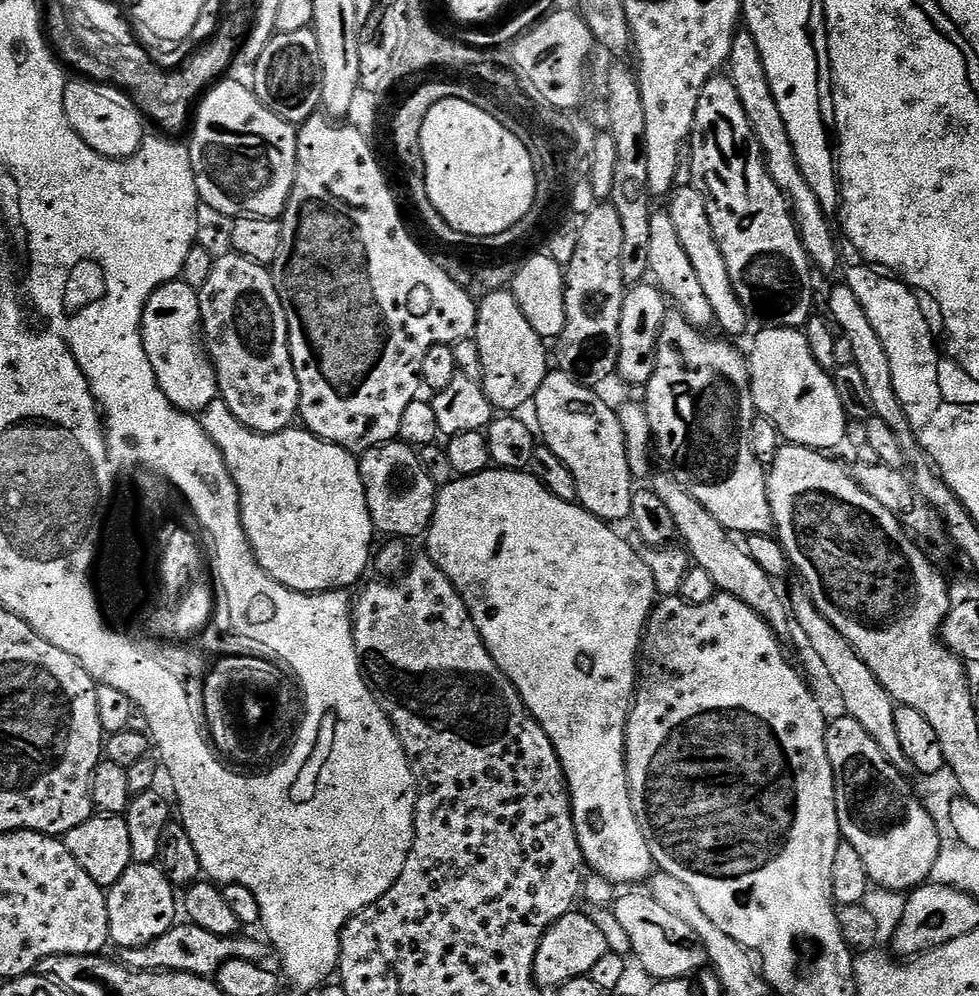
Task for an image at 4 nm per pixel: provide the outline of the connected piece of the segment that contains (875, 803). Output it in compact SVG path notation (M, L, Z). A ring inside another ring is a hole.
M847 714L837 715L829 723L826 750L836 779L836 809L840 834L847 844L858 850L862 863L866 865L869 881L875 887L877 884L880 888L889 888L890 891L901 894L920 887L929 879L934 862L937 861L939 836L934 819L927 813L915 787L910 782L908 785L909 777L888 761L878 742L874 742L874 738L870 738L870 734L866 734L866 730L862 730L862 726L858 726L858 722L851 720Z

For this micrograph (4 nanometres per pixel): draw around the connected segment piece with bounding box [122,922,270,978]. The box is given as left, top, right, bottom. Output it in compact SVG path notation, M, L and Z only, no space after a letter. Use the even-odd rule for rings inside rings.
M187 922L177 923L162 938L151 940L146 946L125 948L122 952L122 963L127 968L139 972L185 972L195 976L215 977L216 971L231 960L245 960L259 964L267 961L270 948L267 943L259 944L245 934L235 936L219 936L210 934L210 930L202 930L202 926L194 926Z

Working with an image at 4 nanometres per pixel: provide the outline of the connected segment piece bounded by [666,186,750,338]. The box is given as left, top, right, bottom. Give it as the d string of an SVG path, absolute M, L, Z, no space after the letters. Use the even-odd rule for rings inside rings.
M691 186L679 188L677 187L667 197L668 217L670 222L674 222L678 239L682 241L682 250L686 250L687 256L690 257L690 263L694 265L694 271L698 274L698 282L702 282L702 291L706 293L710 307L714 309L715 327L721 328L719 331L725 337L736 338L732 336L740 336L747 330L750 314L742 306L742 302L730 282L730 270L726 268L726 258L722 258L722 250L714 238L714 230L710 226L710 214L706 214L706 202L702 198L702 194Z

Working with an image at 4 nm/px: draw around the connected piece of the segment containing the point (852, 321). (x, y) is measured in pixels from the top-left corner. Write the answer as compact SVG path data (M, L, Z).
M840 282L840 285L829 294L828 312L831 323L843 336L850 338L850 347L854 350L852 363L858 366L858 370L862 370L862 378L870 394L873 416L882 418L882 422L886 422L886 426L890 426L890 430L898 434L898 442L905 446L911 445L914 433L906 418L906 410L902 410L902 402L898 402L898 394L894 390L894 374L890 374L890 358L886 358L886 346L882 346L882 338L878 338L874 326L870 326L870 318L866 318L866 310L862 310L858 294L854 294L854 290L850 290L846 282Z

